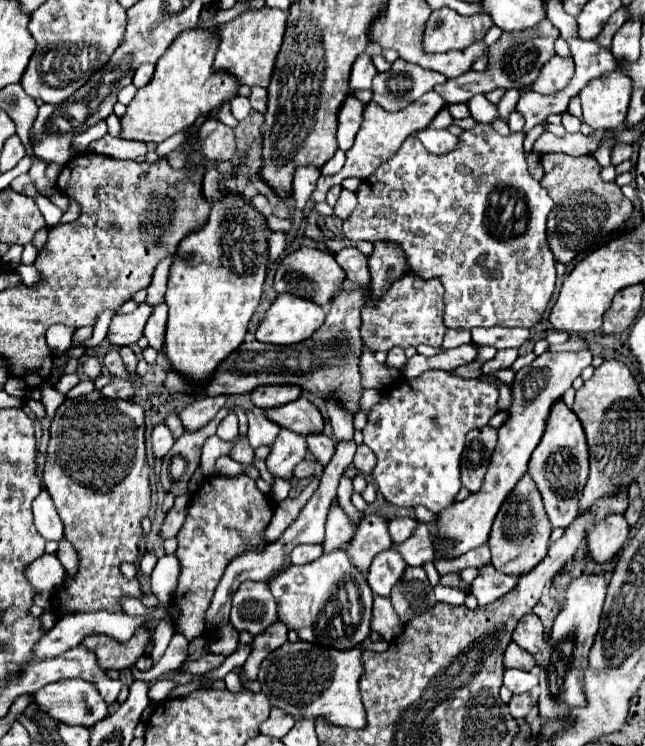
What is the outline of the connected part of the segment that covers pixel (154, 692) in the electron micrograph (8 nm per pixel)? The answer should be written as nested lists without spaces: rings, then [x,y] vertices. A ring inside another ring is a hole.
[[[172,679],[157,681],[148,692],[149,699],[155,703],[163,702],[176,686]]]

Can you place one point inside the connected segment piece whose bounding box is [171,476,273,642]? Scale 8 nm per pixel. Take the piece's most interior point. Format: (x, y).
(226, 517)

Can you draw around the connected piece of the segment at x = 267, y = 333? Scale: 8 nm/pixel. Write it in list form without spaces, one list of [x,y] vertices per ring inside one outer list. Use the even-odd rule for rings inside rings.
[[[279,294],[267,310],[265,320],[259,324],[255,338],[275,346],[303,342],[311,338],[315,330],[319,330],[325,314],[327,310],[323,306],[315,306],[315,302],[307,302],[291,294]]]

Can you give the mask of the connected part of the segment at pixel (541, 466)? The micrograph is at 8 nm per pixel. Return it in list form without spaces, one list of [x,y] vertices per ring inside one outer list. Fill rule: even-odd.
[[[559,400],[551,408],[547,430],[529,460],[529,474],[539,486],[539,492],[543,496],[545,510],[553,528],[567,528],[577,518],[579,498],[587,482],[587,470],[589,470],[589,454],[587,454],[587,442],[585,442],[581,422],[563,404],[563,400]]]

